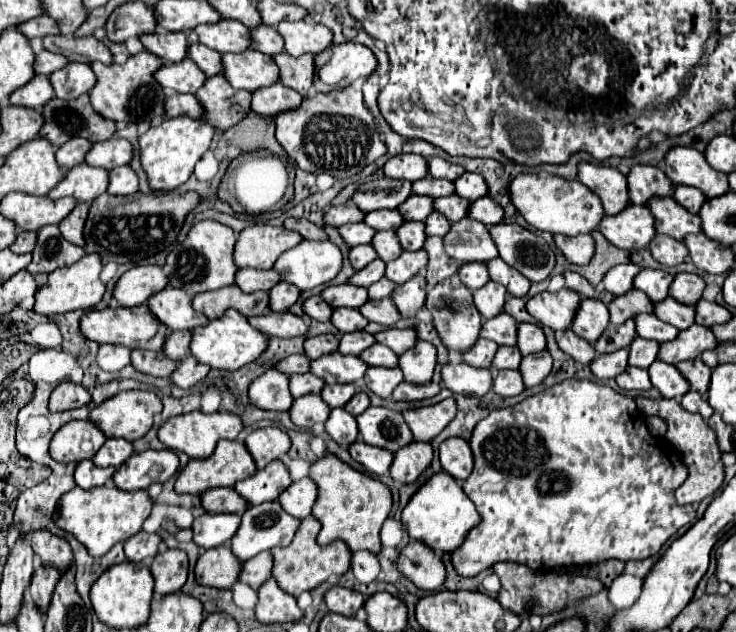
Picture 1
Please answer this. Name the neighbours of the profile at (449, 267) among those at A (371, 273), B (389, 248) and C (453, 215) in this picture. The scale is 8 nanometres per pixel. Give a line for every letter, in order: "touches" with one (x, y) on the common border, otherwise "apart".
A: apart
B: apart
C: apart

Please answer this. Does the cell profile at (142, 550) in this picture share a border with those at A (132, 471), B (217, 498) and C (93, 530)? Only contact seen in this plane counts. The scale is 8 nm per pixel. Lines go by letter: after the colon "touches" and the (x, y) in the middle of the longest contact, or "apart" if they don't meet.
A: apart
B: apart
C: touches (132, 536)

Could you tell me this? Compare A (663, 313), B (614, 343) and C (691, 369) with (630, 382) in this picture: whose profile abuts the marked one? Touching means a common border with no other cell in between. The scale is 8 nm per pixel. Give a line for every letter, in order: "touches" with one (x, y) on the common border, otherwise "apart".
A: apart
B: apart
C: apart

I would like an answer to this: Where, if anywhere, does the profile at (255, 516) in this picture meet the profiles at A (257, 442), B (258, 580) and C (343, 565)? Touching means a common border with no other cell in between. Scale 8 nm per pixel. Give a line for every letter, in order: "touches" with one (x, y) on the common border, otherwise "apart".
A: apart
B: touches (257, 554)
C: touches (292, 538)

